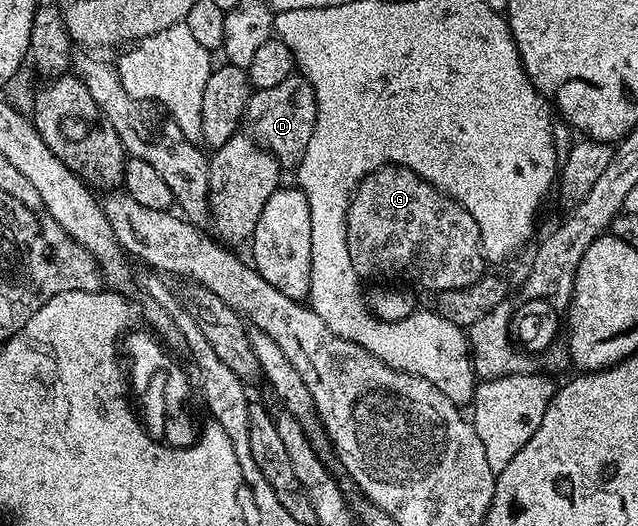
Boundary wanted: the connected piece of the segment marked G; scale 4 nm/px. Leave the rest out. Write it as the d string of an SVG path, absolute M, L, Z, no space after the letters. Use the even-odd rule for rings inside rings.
M378 167L351 192L347 244L349 261L363 281L408 279L438 293L472 287L485 274L477 221L462 204L408 167Z

